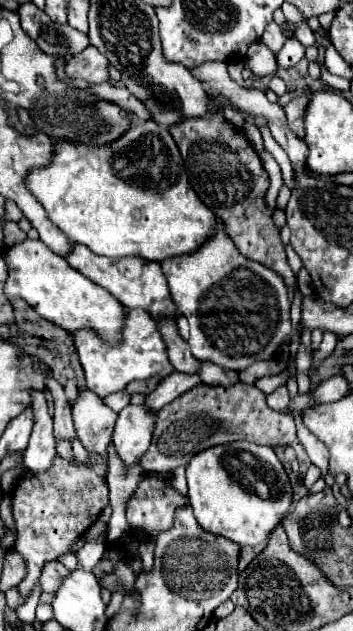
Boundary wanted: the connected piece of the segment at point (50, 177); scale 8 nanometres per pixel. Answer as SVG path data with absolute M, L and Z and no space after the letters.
M152 119L132 125L124 135L120 135L116 141L108 143L108 145L86 145L86 143L74 143L74 141L54 141L54 155L52 161L48 163L48 167L40 167L40 169L32 169L26 175L26 189L32 191L32 195L42 203L42 207L48 213L48 219L74 243L82 243L88 245L94 253L98 255L106 255L106 257L126 257L126 255L138 255L144 257L148 261L162 261L168 257L176 257L176 255L184 255L184 253L192 253L196 247L200 247L206 237L212 231L212 225L218 221L214 217L214 213L200 203L200 199L196 197L194 189L188 183L188 175L184 169L184 161L180 157L180 151L170 135L168 129L164 129L164 125L156 125Z

